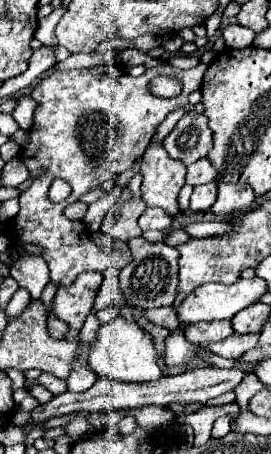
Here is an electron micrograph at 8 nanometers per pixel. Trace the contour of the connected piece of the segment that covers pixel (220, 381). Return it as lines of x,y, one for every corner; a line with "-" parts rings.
208,367
208,369
194,369
176,377
160,377
150,383
124,383
124,381
112,381
108,377
98,377
96,383
84,391
84,393
62,393
52,397
48,403
38,405
32,411
32,423
38,423
48,417
56,415
68,415
72,411
80,413
96,413
96,411
116,411
116,409
134,409
142,405
164,405
168,407
170,403
194,403
194,401
208,401
212,397
218,397
226,391
236,389
236,385
246,377
248,373
244,369
218,369
218,367

